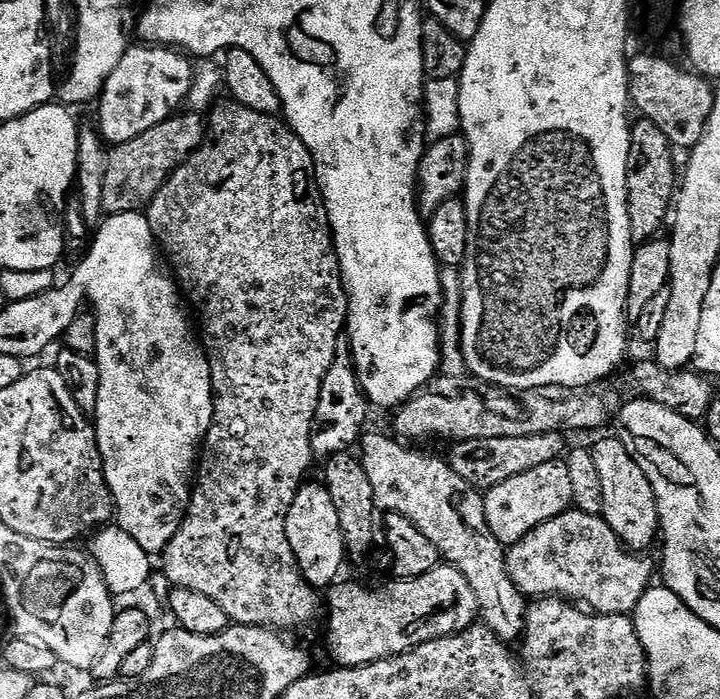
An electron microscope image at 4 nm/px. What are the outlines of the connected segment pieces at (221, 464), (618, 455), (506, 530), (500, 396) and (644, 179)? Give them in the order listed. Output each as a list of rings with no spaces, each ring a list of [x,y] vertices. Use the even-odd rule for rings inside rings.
[[[231,98],[221,99],[209,112],[212,113],[207,113],[206,116],[204,143],[194,149],[185,160],[180,161],[146,209],[150,230],[159,251],[166,260],[168,255],[167,263],[174,273],[175,283],[186,297],[190,308],[192,303],[191,311],[194,316],[196,311],[195,319],[202,333],[202,347],[208,357],[212,375],[213,394],[212,425],[202,441],[203,447],[205,449],[208,447],[208,453],[205,456],[203,453],[199,457],[198,467],[194,472],[194,483],[190,488],[188,511],[184,513],[180,528],[174,534],[174,538],[170,538],[162,553],[164,576],[169,580],[169,585],[186,590],[198,590],[198,594],[206,594],[206,598],[218,602],[218,606],[226,610],[228,619],[233,625],[249,624],[273,630],[300,628],[315,618],[319,608],[321,611],[322,600],[321,597],[320,600],[316,597],[319,596],[317,589],[304,581],[304,576],[296,565],[294,552],[290,550],[290,542],[286,538],[286,516],[302,487],[308,462],[312,462],[314,458],[310,446],[314,410],[318,406],[322,378],[326,378],[326,370],[330,370],[330,362],[334,362],[336,343],[342,338],[342,301],[345,294],[340,279],[340,259],[336,257],[336,246],[332,242],[328,213],[324,211],[324,197],[314,194],[316,164],[312,161],[310,150],[306,150],[302,138],[298,138],[298,134],[288,125],[287,120],[270,112],[252,110],[237,104]]]
[[[623,439],[600,440],[596,448],[591,449],[594,466],[598,466],[598,478],[602,478],[602,506],[605,522],[618,534],[620,543],[625,548],[640,554],[652,543],[657,543],[660,530],[658,506],[654,498],[654,490],[642,474],[642,466],[634,462],[630,450],[626,450]]]
[[[558,459],[546,462],[546,466],[534,466],[534,470],[518,474],[518,478],[510,478],[498,486],[487,489],[483,498],[486,522],[490,522],[494,538],[498,538],[502,545],[511,546],[526,538],[530,530],[542,526],[542,522],[550,522],[558,518],[558,514],[573,507],[568,465],[563,459]]]
[[[437,375],[395,409],[396,432],[400,438],[410,436],[424,440],[427,436],[445,436],[450,441],[478,438],[518,438],[526,434],[544,434],[563,430],[580,432],[583,428],[600,428],[614,416],[612,400],[598,390],[573,390],[542,386],[517,393],[488,384],[477,376]]]
[[[640,118],[631,125],[630,158],[626,174],[626,190],[628,191],[628,213],[630,214],[630,234],[633,241],[647,242],[661,235],[660,227],[665,227],[674,204],[674,189],[678,184],[678,168],[672,157],[674,146],[654,126],[654,122]]]

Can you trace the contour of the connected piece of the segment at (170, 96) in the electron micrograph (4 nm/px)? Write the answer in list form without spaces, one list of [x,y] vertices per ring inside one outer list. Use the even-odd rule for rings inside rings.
[[[137,45],[127,47],[98,96],[98,131],[112,132],[112,128],[116,128],[116,132],[124,132],[124,136],[120,136],[120,144],[138,138],[139,134],[144,134],[151,126],[167,120],[170,115],[168,102],[176,102],[185,97],[184,88],[191,84],[194,75],[193,63],[185,53],[163,46]],[[108,112],[120,112],[112,128],[108,128],[108,120],[112,120]]]

